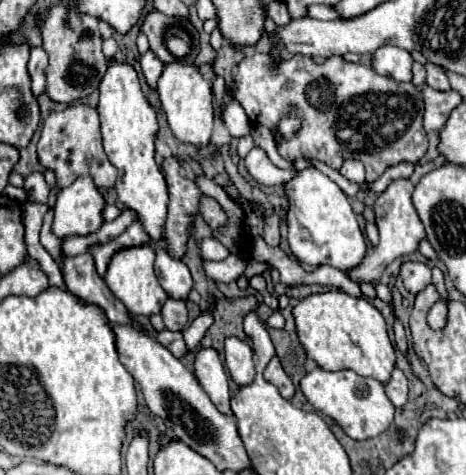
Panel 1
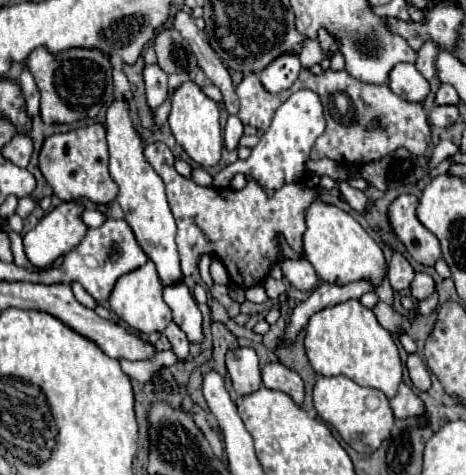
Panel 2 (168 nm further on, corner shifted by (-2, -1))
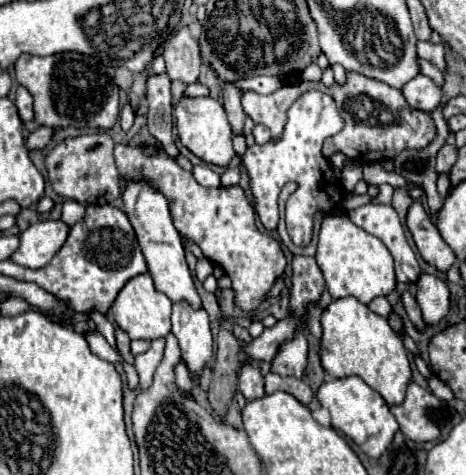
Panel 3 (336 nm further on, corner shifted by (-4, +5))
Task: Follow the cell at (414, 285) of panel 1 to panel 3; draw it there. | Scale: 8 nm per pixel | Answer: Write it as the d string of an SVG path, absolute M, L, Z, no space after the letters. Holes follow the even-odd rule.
M422 274L416 284L418 284L416 302L422 310L422 318L428 326L434 326L450 312L448 286L444 280L440 280L432 274Z

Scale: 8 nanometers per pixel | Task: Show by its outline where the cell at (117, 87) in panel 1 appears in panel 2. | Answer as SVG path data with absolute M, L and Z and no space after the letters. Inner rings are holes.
M116 98L106 110L106 132L108 132L108 148L110 148L110 176L120 188L118 204L126 212L126 222L134 230L136 240L140 242L146 256L156 264L158 276L162 284L174 284L174 280L182 280L178 252L174 244L176 224L166 202L166 192L162 178L154 172L154 168L144 158L144 142L132 122L132 110L128 100Z

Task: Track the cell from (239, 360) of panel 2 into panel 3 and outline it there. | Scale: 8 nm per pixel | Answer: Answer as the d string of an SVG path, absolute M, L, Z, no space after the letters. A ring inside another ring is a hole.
M244 364L238 376L238 390L244 394L246 400L256 400L264 396L264 378L258 368L252 364Z

